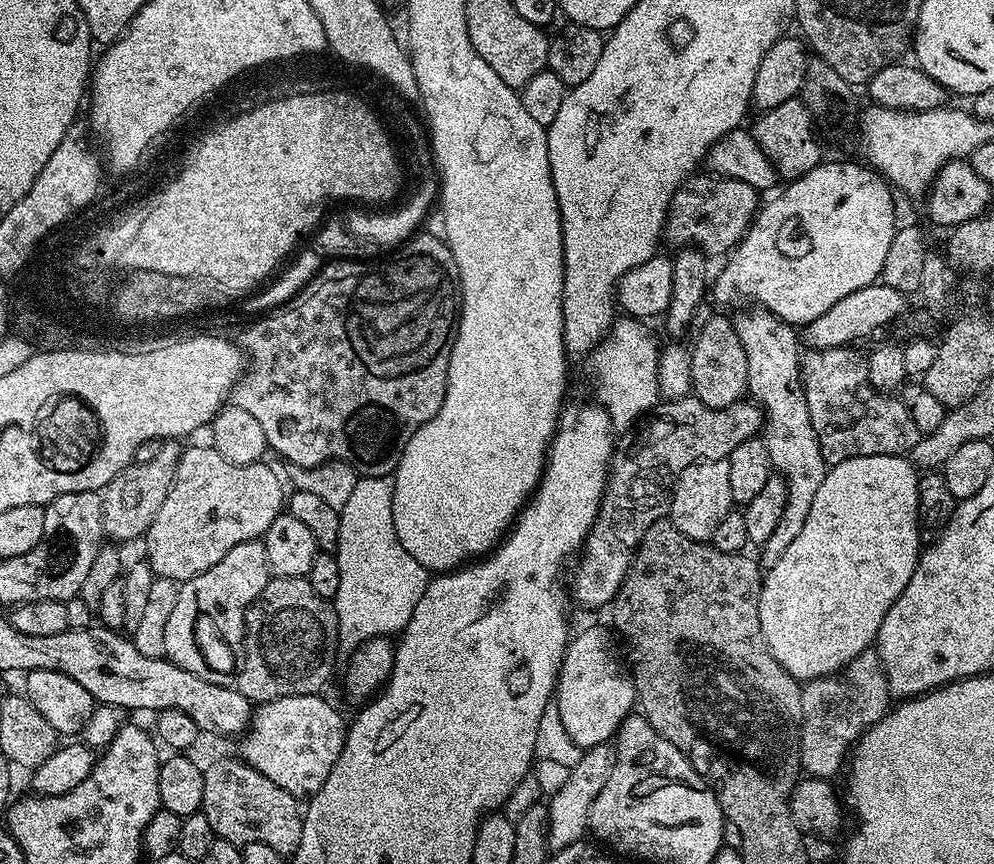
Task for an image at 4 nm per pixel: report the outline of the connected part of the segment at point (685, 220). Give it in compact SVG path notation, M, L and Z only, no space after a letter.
M704 174L697 182L700 192L681 190L674 194L668 207L668 219L664 221L664 236L675 246L698 248L709 258L724 258L748 233L748 228L758 211L758 193L754 186L740 182L738 178Z

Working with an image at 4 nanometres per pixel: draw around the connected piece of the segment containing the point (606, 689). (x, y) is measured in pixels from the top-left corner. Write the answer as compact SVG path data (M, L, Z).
M588 628L571 637L560 661L558 683L554 689L554 706L566 734L581 746L611 741L637 703L633 677L624 669L616 644L604 632Z

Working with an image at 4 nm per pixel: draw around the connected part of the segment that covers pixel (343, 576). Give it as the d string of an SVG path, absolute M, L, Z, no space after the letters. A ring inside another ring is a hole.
M371 474L365 475L357 479L350 498L346 498L346 506L338 510L340 529L334 555L338 562L340 581L338 582L338 594L334 601L334 611L340 626L339 643L341 645L356 646L369 637L384 638L388 636L387 632L393 632L393 634L403 632L414 614L414 606L418 606L422 594L428 588L429 569L422 567L400 545L400 540L396 536L392 517L392 486L391 479Z

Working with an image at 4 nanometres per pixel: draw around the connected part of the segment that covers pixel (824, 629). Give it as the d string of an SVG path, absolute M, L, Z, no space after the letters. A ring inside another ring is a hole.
M855 456L842 461L841 464L829 467L828 472L824 475L822 486L818 486L818 494L814 494L810 514L806 514L806 522L802 526L798 538L794 538L794 542L790 542L790 546L786 546L786 554L782 554L782 558L778 558L774 567L767 569L760 586L758 614L764 641L768 643L772 656L795 680L807 682L816 680L819 676L831 676L833 672L839 672L840 669L845 668L858 654L869 651L873 647L874 641L879 637L880 627L886 614L896 605L900 595L906 590L906 586L916 573L916 565L922 551L922 543L920 544L921 516L918 472L911 459L902 456Z

